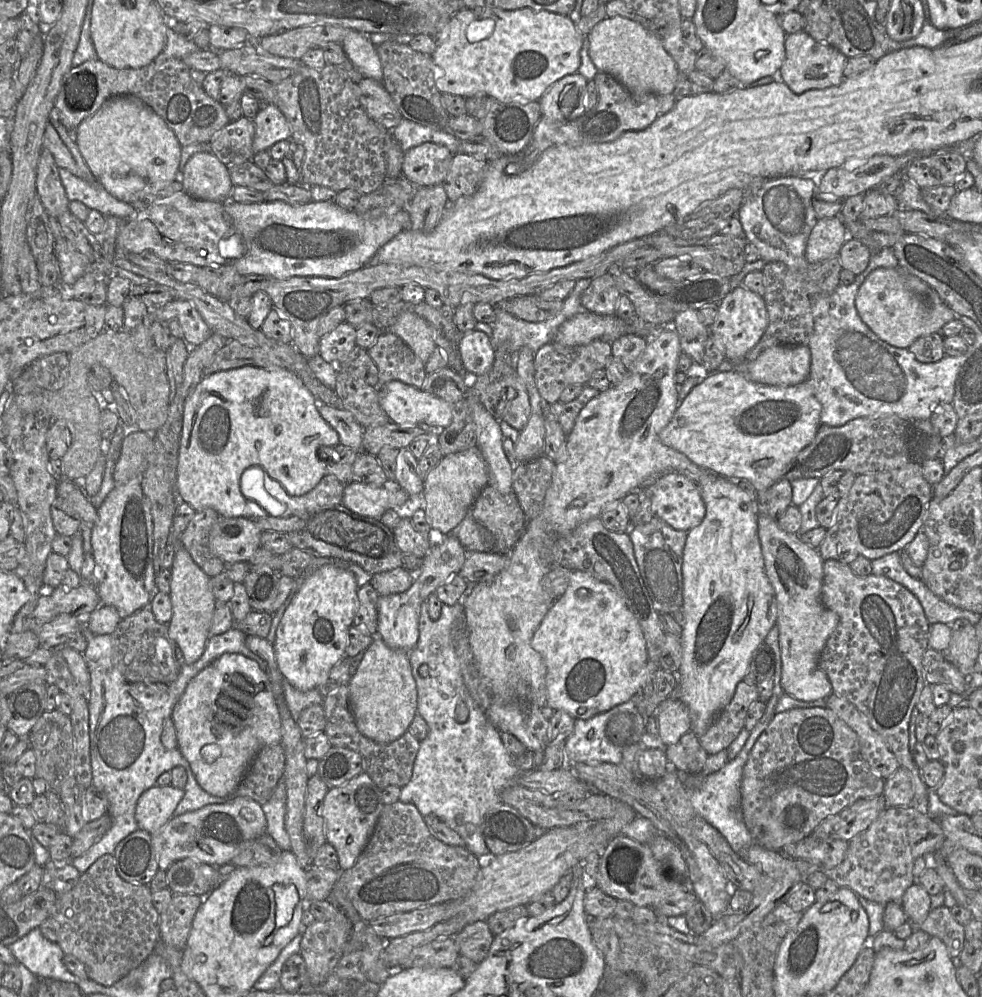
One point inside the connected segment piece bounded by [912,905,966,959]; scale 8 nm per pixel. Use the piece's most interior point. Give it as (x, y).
(940, 923)

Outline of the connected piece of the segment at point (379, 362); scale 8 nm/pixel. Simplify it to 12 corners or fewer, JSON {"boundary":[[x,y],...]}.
{"boundary":[[393,332],[368,353],[380,385],[397,380],[422,389],[425,364]]}

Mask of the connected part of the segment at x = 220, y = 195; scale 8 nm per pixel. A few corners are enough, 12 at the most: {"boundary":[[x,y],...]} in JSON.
{"boundary":[[213,153],[194,154],[183,170],[190,196],[225,203],[234,185]]}

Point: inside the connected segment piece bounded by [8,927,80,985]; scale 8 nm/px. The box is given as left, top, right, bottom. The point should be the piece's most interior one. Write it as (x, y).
(45, 959)

